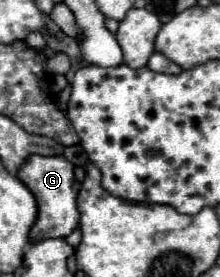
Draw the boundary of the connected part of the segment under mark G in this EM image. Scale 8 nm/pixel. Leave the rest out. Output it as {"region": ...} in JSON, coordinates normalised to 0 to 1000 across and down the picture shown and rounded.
{"region":[[[141,560],[77,617],[77,639],[141,682],[141,697],[168,718],[177,776],[159,812],[141,819],[141,870],[223,863],[223,856],[305,856],[359,805],[359,762],[350,762],[350,682],[359,661],[341,653],[341,603],[295,567],[195,567],[195,560]]]}

